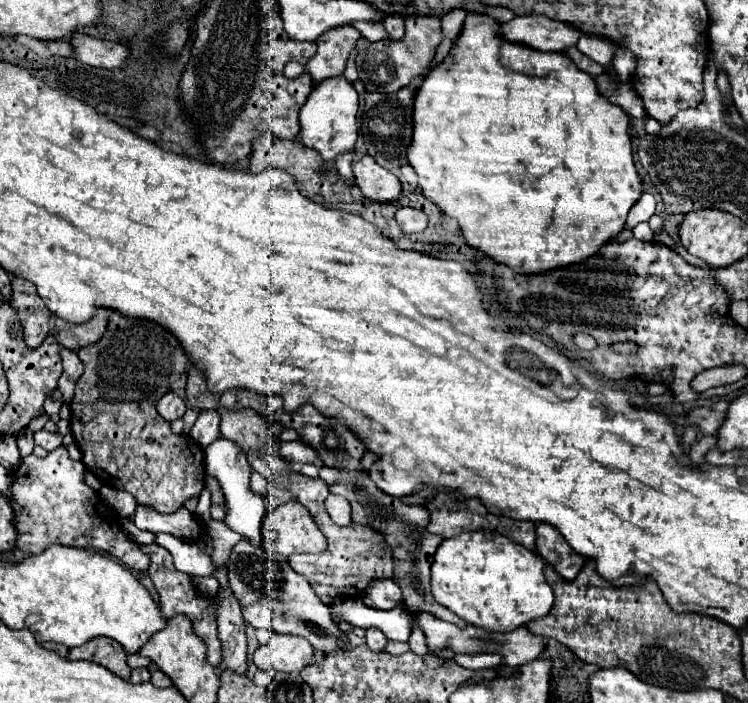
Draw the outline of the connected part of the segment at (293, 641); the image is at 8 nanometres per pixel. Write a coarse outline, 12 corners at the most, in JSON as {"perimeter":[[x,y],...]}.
{"perimeter":[[275,634],[253,654],[267,672],[301,672],[313,646],[299,636]]}

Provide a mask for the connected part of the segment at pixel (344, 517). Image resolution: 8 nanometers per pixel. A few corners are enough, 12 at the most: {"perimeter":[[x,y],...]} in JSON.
{"perimeter":[[329,494],[325,508],[335,524],[351,524],[351,504]]}

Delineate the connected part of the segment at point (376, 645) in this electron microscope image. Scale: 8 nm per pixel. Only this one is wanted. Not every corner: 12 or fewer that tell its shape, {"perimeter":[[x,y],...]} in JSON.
{"perimeter":[[367,630],[365,640],[373,652],[387,650],[389,640],[379,630]]}

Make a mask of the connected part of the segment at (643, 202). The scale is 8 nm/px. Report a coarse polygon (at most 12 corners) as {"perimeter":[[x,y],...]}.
{"perimeter":[[649,192],[629,212],[627,228],[647,222],[655,214],[655,198]]}

